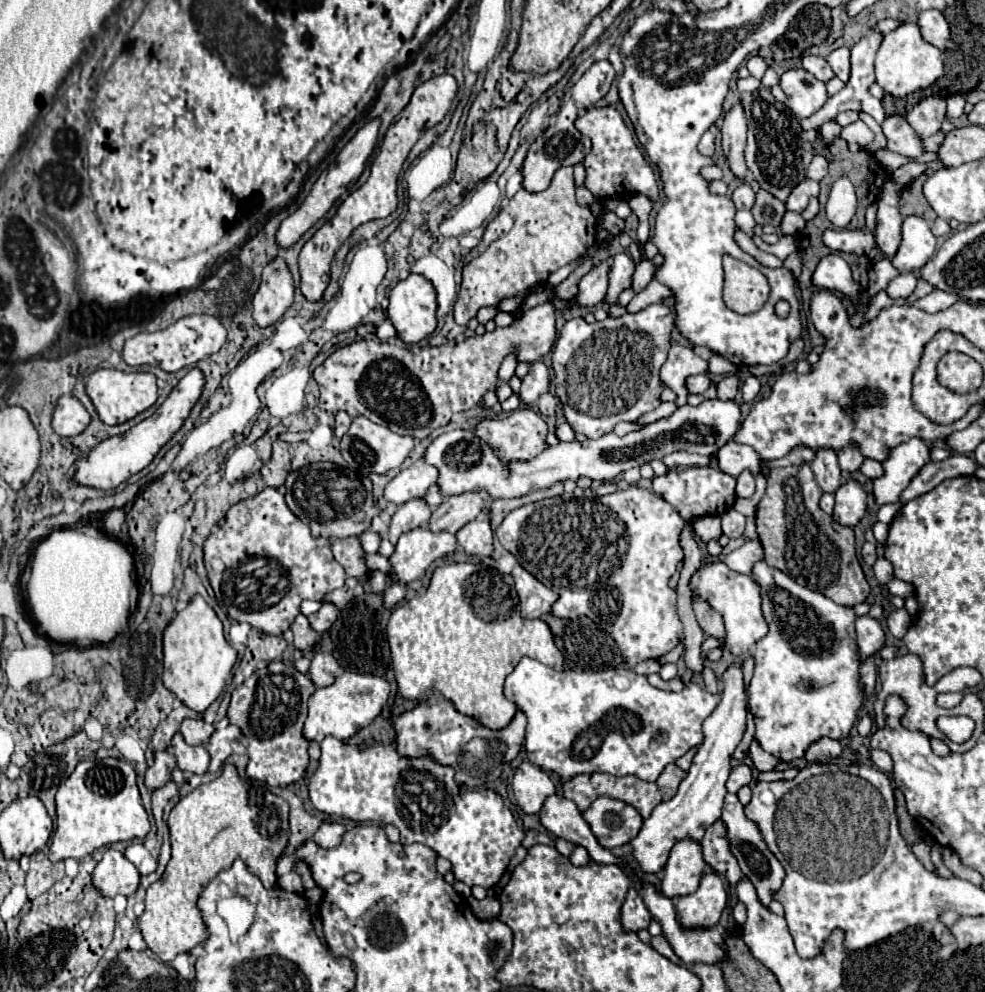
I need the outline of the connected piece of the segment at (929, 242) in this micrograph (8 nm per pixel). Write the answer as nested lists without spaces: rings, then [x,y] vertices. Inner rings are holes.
[[[905,217],[903,221],[903,241],[897,255],[891,259],[893,265],[901,271],[913,271],[927,263],[935,253],[935,235],[929,229],[929,223],[921,217]]]

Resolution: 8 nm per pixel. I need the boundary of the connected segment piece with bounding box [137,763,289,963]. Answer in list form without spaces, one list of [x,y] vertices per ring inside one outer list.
[[[227,763],[223,767],[223,773],[205,785],[199,785],[181,801],[173,807],[169,815],[169,829],[171,829],[171,861],[161,877],[163,883],[153,883],[147,889],[145,897],[145,913],[139,917],[137,925],[143,933],[143,939],[147,947],[163,961],[171,963],[179,953],[191,951],[195,945],[203,943],[207,933],[205,933],[205,923],[201,919],[201,913],[197,911],[197,897],[201,889],[223,869],[229,869],[231,863],[239,857],[247,863],[247,867],[263,881],[263,885],[275,887],[277,885],[277,861],[283,855],[287,843],[289,843],[289,805],[285,799],[279,795],[273,795],[269,789],[259,785],[257,781],[243,781],[237,775],[235,765]]]

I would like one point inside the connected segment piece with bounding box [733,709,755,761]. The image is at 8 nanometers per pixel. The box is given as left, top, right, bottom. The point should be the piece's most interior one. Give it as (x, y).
(742, 749)

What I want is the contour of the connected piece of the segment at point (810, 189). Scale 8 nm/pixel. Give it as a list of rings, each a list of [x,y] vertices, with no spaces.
[[[807,179],[807,181],[799,183],[799,185],[791,191],[791,195],[787,197],[787,201],[785,201],[787,211],[803,213],[805,207],[807,207],[807,203],[809,203],[809,197],[813,197],[813,195],[819,195],[819,185],[817,185],[815,181]]]

